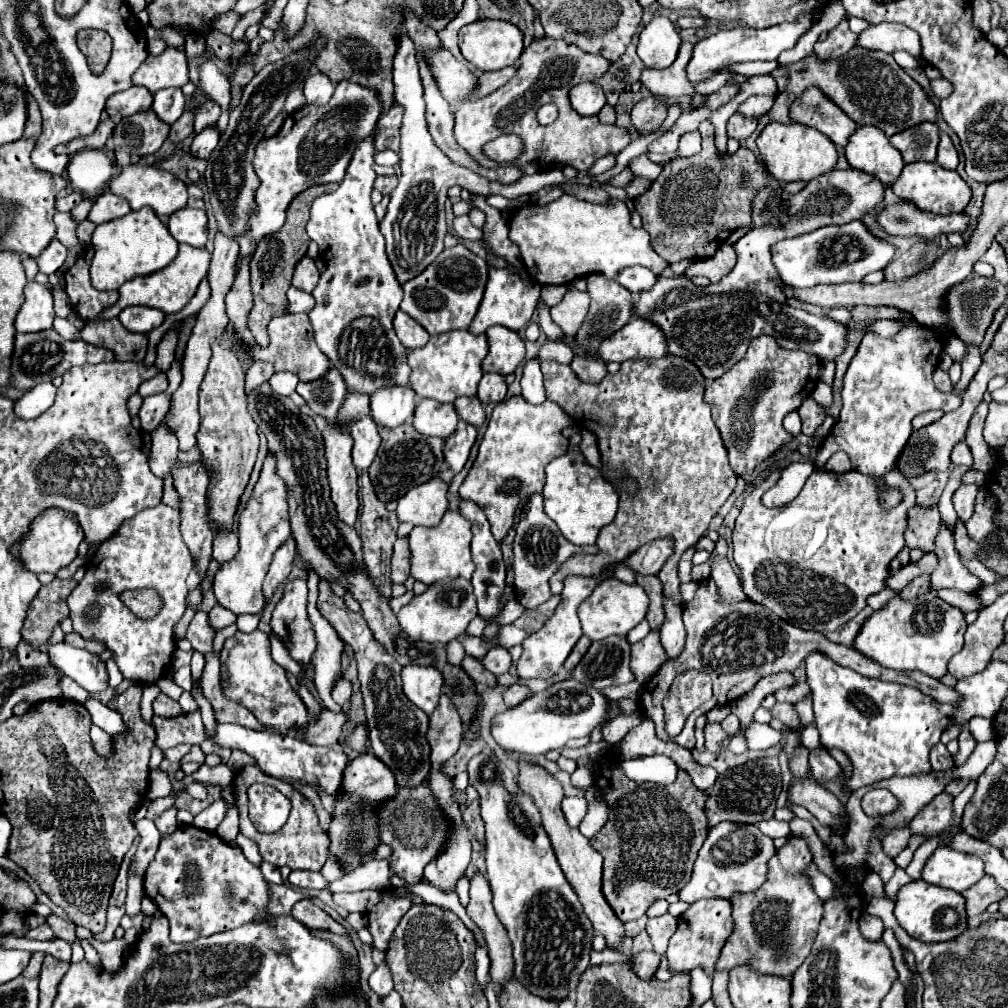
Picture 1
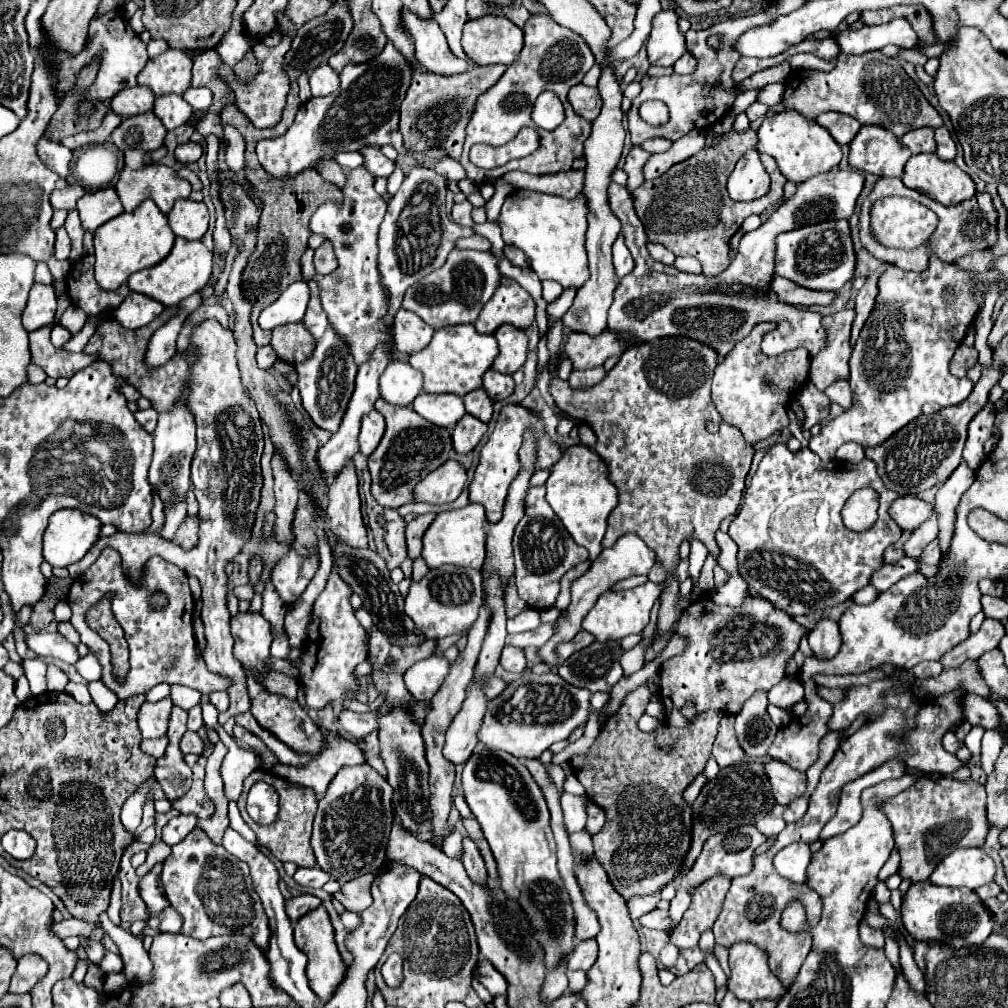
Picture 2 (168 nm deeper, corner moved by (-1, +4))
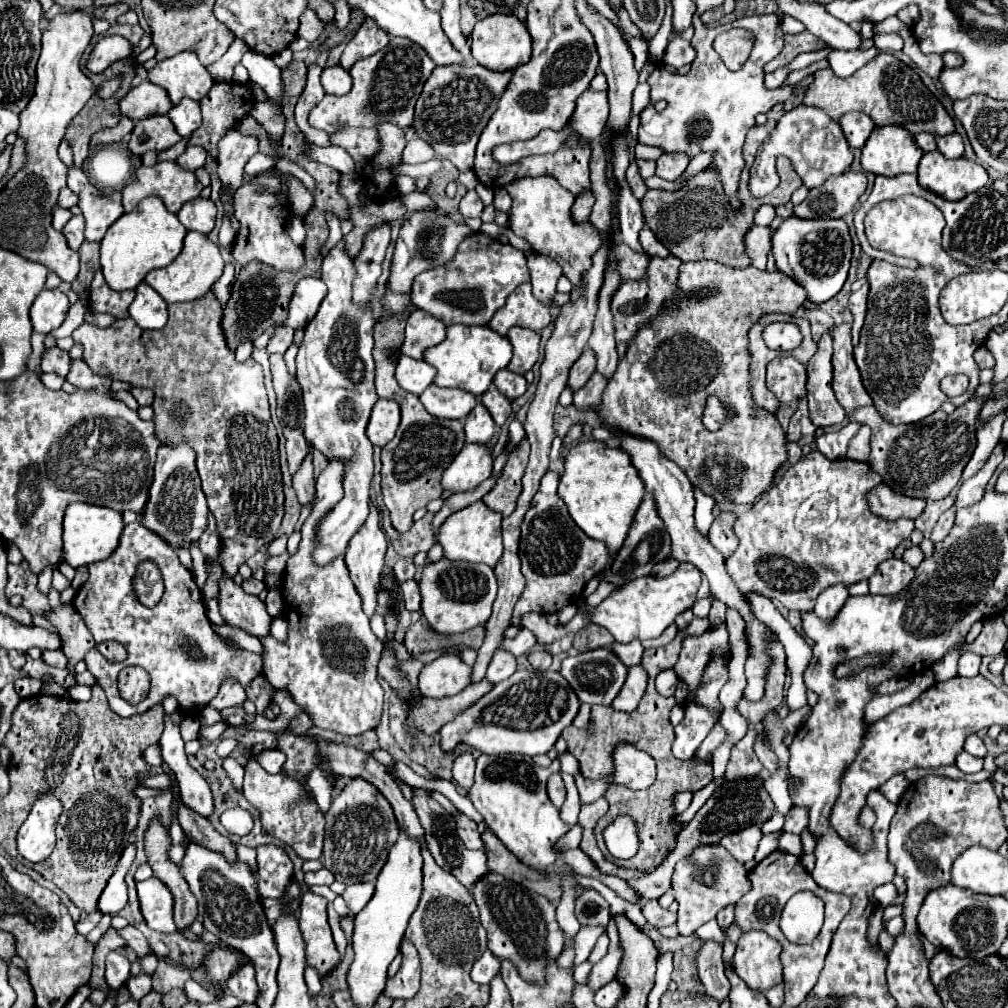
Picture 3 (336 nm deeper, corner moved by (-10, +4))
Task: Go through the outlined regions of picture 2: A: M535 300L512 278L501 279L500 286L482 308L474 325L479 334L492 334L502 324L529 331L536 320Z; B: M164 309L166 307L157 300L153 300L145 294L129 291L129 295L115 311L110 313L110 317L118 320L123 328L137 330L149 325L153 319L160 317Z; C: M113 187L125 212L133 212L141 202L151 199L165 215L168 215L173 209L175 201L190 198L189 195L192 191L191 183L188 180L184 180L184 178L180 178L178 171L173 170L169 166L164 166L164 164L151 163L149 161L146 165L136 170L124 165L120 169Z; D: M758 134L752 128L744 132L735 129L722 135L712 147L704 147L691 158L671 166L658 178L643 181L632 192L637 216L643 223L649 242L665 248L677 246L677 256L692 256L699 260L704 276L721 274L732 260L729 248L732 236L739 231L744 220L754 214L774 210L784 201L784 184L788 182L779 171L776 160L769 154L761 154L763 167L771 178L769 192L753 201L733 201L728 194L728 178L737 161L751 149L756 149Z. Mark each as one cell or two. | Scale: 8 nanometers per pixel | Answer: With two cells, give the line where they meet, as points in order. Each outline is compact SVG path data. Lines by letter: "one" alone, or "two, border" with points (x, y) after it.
A: one
B: one
C: one
D: one

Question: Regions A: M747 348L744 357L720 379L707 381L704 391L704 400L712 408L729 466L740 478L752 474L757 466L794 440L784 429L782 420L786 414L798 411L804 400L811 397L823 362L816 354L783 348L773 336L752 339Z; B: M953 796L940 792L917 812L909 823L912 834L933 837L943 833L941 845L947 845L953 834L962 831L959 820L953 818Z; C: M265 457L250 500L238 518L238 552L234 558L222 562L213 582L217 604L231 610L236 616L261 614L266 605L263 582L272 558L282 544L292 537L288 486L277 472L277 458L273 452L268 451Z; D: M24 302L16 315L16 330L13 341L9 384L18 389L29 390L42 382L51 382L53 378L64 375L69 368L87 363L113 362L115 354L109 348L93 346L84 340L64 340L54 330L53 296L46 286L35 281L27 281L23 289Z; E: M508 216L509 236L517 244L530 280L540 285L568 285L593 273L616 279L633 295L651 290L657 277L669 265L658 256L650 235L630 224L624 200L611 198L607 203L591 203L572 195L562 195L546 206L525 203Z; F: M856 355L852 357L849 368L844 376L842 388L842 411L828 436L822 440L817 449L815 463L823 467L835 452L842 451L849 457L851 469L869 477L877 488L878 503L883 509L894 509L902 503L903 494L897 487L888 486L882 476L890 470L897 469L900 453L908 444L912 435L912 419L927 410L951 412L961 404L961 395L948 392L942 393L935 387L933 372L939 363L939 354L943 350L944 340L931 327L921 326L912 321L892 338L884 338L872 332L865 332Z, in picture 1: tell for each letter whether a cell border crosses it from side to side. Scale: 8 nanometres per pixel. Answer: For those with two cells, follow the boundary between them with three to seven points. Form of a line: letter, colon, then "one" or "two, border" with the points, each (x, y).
A: one
B: one
C: one
D: two, border (52, 328), (34, 331), (17, 333)
E: two, border (657, 276), (647, 267), (631, 265), (625, 267), (616, 278)
F: one

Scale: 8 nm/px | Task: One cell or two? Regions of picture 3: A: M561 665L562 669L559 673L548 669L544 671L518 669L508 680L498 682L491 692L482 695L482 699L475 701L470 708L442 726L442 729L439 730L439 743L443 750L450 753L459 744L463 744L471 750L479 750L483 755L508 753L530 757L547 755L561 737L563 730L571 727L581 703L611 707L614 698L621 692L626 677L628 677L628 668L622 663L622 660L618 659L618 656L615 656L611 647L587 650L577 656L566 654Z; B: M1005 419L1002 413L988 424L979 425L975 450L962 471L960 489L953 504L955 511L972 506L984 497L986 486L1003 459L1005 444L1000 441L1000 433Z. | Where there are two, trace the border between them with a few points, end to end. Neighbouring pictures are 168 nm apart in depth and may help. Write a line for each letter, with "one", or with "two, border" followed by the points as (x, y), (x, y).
A: two, border (559, 672), (572, 688), (580, 703)
B: two, border (1000, 441), (989, 453), (983, 465), (973, 475), (961, 481)

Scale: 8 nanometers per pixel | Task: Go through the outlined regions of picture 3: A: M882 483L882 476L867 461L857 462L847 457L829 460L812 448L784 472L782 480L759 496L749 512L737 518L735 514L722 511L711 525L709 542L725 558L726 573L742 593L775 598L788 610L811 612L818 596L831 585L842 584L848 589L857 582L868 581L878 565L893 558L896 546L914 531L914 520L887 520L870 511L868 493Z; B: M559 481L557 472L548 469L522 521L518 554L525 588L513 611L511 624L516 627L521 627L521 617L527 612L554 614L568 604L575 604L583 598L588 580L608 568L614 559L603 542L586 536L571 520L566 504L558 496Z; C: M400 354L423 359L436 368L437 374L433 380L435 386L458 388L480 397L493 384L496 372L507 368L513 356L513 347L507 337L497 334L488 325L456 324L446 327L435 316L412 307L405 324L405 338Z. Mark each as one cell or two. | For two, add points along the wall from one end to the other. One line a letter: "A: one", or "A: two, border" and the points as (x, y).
A: two, border (737, 518), (732, 526), (732, 531), (737, 537), (738, 542), (733, 553), (725, 559)
B: one
C: two, border (447, 327), (445, 329), (445, 337), (436, 345), (428, 347), (422, 354), (423, 358)

